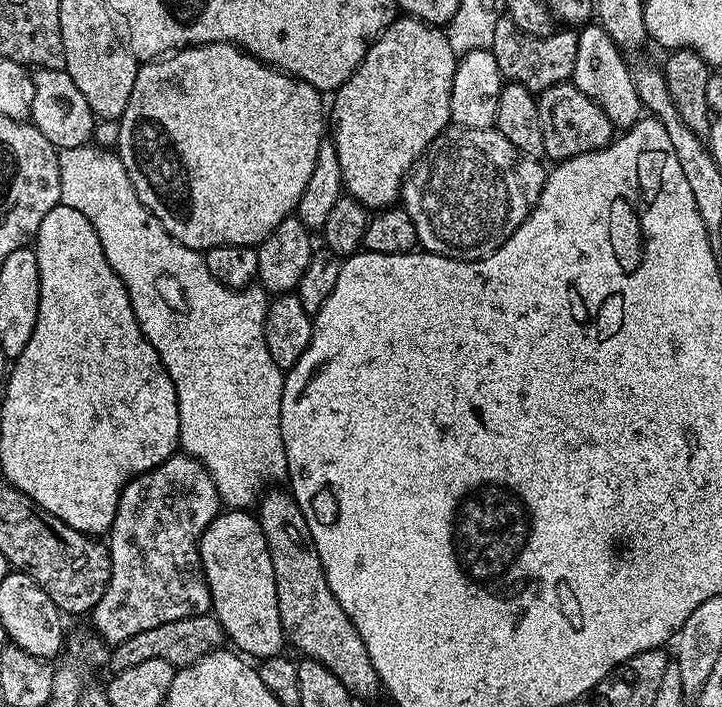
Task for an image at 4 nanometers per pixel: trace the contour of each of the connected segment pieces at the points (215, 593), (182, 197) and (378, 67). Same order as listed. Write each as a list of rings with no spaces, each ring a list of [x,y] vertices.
[[[247,509],[218,512],[200,536],[199,560],[211,594],[212,614],[223,627],[227,641],[254,660],[279,655],[286,637],[278,611],[273,559],[259,519]]]
[[[195,44],[192,48],[181,48],[137,67],[134,90],[130,90],[130,102],[126,102],[126,110],[120,115],[118,127],[120,137],[115,147],[122,166],[126,166],[126,174],[130,174],[130,182],[142,206],[146,206],[146,210],[150,210],[150,214],[154,214],[154,218],[158,218],[158,222],[162,222],[165,230],[175,240],[182,242],[182,246],[197,250],[223,244],[259,246],[272,233],[274,226],[278,226],[278,222],[295,213],[302,190],[306,190],[306,182],[310,182],[310,173],[318,162],[318,146],[326,139],[326,100],[317,88],[305,80],[290,76],[271,64],[264,64],[258,57],[251,56],[234,44]]]
[[[404,14],[393,20],[391,26],[385,32],[381,32],[380,37],[368,45],[366,54],[362,58],[362,62],[354,70],[354,74],[350,74],[350,78],[341,88],[337,88],[331,97],[330,139],[332,145],[338,150],[338,166],[342,170],[344,192],[353,196],[365,208],[369,210],[383,210],[395,205],[402,196],[404,177],[408,175],[409,170],[416,167],[421,157],[431,148],[434,138],[438,138],[440,133],[449,127],[452,118],[450,114],[450,90],[454,86],[454,70],[456,69],[457,59],[458,53],[450,46],[450,38],[443,27],[427,24],[424,20],[415,20],[412,16]]]

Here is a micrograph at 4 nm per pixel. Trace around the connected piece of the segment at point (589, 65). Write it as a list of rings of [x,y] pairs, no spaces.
[[[589,22],[583,25],[579,29],[579,33],[578,54],[574,58],[571,83],[576,84],[578,90],[582,90],[582,94],[586,94],[586,98],[590,98],[602,108],[606,118],[610,118],[613,129],[627,130],[631,128],[633,124],[637,124],[642,119],[642,109],[638,98],[638,90],[634,90],[629,61],[624,61],[625,53],[611,40],[606,30],[601,28],[596,22]]]

